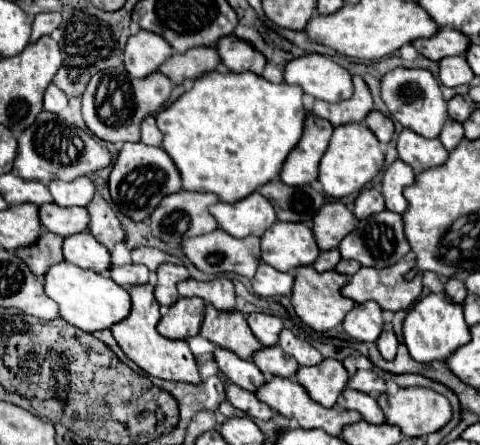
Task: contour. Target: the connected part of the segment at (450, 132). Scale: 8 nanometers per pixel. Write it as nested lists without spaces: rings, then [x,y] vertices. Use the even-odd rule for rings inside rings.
[[[448,120],[448,122],[444,124],[442,134],[440,134],[440,142],[442,142],[448,150],[454,150],[454,148],[460,144],[462,138],[464,138],[464,128],[462,128],[462,124],[456,122],[456,120]]]

